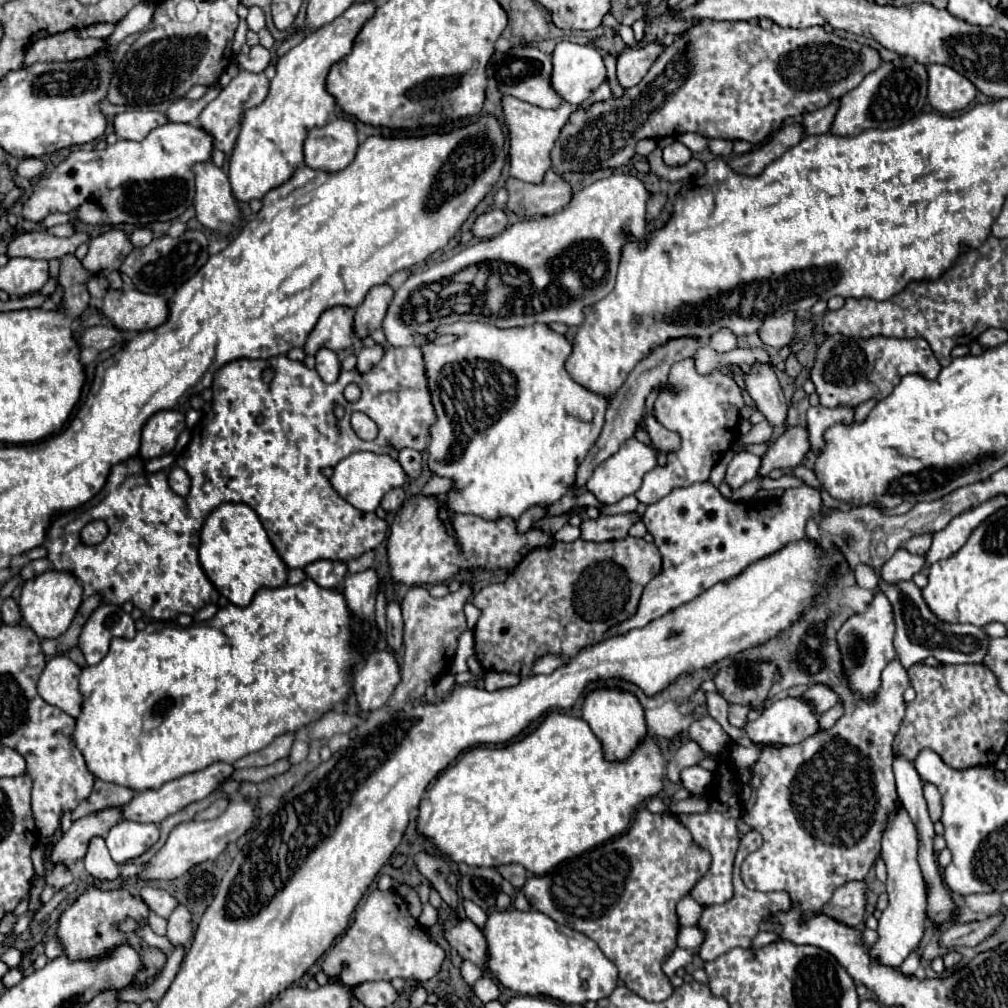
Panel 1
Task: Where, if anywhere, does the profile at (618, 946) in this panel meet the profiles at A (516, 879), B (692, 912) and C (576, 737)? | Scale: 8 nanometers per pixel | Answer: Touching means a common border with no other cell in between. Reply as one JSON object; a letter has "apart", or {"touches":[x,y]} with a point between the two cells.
{"A":{"touches":[525,882]},"B":{"touches":[675,909]},"C":{"touches":[591,848]}}

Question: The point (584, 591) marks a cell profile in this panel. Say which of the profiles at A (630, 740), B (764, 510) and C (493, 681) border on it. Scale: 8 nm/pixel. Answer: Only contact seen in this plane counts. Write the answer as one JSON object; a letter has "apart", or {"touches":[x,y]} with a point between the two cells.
{"A":"apart","B":{"touches":[645,586]},"C":{"touches":[503,671]}}

